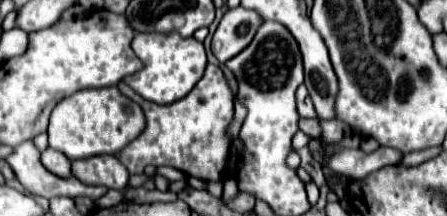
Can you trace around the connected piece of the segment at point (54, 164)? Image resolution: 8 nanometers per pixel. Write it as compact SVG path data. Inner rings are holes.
M48 147L46 151L42 151L42 165L44 165L50 173L54 173L54 175L58 175L58 177L70 177L70 175L72 175L68 157L66 157L64 153L56 151L56 149L50 149L50 147Z

